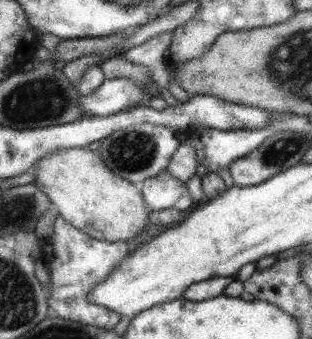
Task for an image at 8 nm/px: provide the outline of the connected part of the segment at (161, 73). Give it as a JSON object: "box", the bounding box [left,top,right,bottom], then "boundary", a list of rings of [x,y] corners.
{"box":[122,30,174,101],"boundary":[[[174,30],[170,33],[166,32],[156,37],[150,37],[148,41],[136,45],[136,47],[122,54],[128,61],[144,65],[152,71],[151,77],[160,86],[160,90],[166,88],[164,95],[166,101],[170,99],[171,94],[168,91],[171,74],[166,64],[166,54],[169,45],[172,43],[172,36],[174,36]]]}

